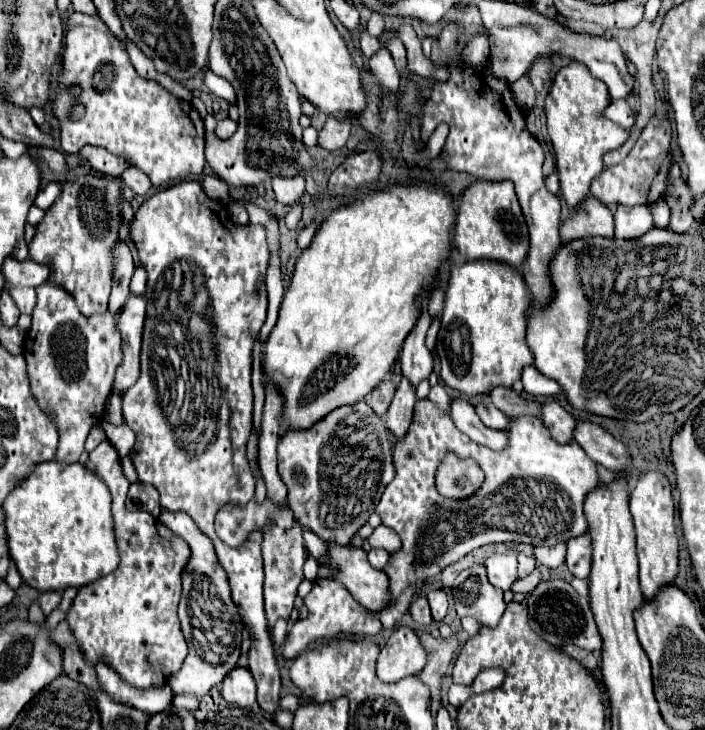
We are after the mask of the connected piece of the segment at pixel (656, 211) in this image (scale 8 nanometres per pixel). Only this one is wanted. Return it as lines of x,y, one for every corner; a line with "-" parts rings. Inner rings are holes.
656,202
656,206
650,206
654,222
658,228
668,228
670,224
670,208
666,206
666,202

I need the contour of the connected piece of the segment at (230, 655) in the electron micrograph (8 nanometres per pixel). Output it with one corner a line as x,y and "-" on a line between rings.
162,512
158,518
168,530
172,530
176,536
188,542
192,556
188,566
184,568
182,582
182,600
180,600
180,620
182,630
188,642
188,656
182,662
180,672
174,672
172,678
168,678
168,684
176,694
194,694
204,696
210,692
212,686
224,680
224,676
236,666
236,660
240,656
240,644
242,644
242,630
244,622
238,614
238,608
234,606
230,598
230,586
228,586
228,574
220,566
216,550
212,546
212,540
200,532
200,528
188,518
184,512

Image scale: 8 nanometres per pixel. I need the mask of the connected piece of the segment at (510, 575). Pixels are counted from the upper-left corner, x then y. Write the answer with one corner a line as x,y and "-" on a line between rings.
492,554
486,560
488,580
502,590
510,590
510,586
518,580
518,560
516,554

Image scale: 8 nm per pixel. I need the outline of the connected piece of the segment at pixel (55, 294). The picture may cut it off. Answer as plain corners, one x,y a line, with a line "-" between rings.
46,280
36,288
36,306
32,312
32,326
24,340
24,358
32,394
42,412
56,414
56,418
52,418
60,434
56,460
78,462
90,428
104,418
114,374
122,362
122,338
116,318
112,314
84,316
72,294

